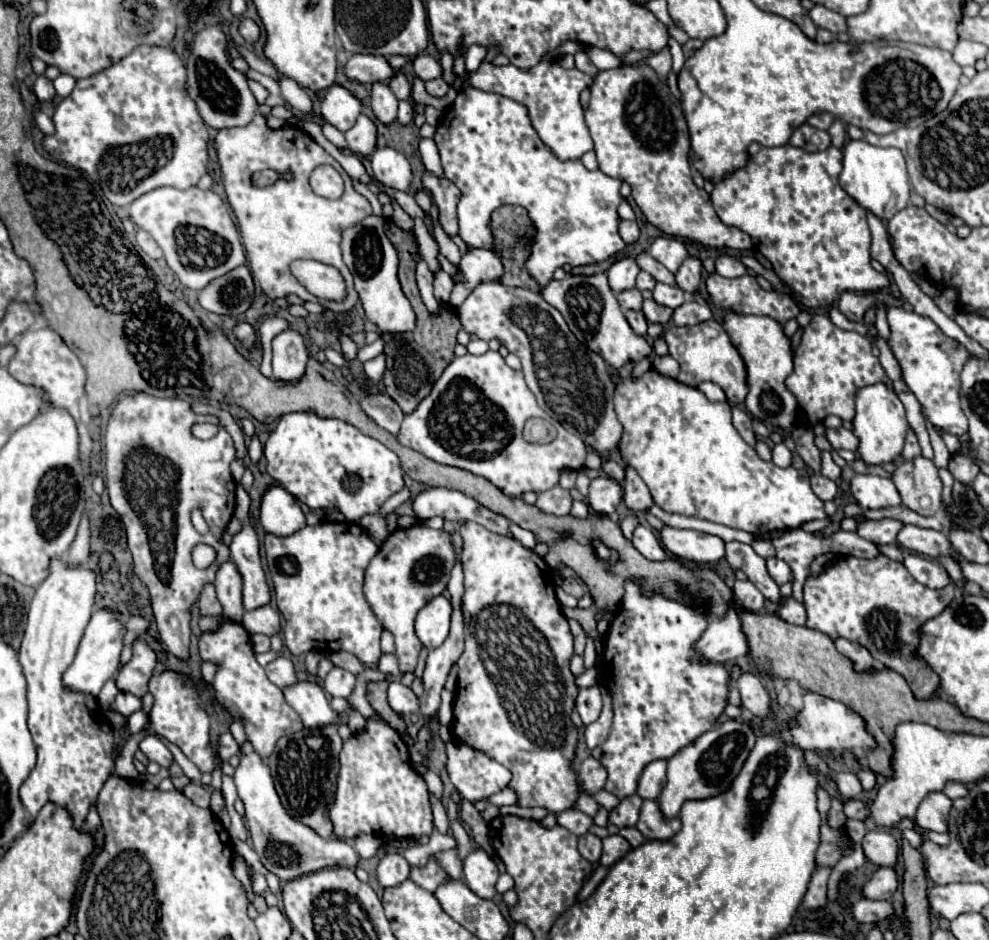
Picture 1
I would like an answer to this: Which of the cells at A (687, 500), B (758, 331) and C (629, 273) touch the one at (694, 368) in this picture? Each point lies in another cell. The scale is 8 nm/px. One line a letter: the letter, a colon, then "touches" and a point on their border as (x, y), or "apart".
A: touches (686, 383)
B: touches (742, 358)
C: apart

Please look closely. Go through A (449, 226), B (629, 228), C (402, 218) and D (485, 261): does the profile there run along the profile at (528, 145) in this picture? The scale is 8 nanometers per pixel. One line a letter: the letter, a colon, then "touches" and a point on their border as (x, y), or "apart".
A: touches (458, 201)
B: touches (619, 232)
C: apart
D: touches (480, 247)

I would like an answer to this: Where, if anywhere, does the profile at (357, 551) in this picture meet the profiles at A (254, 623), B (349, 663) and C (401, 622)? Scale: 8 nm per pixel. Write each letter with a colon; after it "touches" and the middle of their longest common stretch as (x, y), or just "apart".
A: touches (280, 616)
B: touches (349, 653)
C: touches (369, 605)

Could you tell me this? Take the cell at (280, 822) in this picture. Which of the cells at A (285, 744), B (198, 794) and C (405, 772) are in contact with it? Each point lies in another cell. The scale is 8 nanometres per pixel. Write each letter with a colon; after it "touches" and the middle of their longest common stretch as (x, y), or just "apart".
A: touches (285, 808)
B: apart
C: touches (341, 839)

